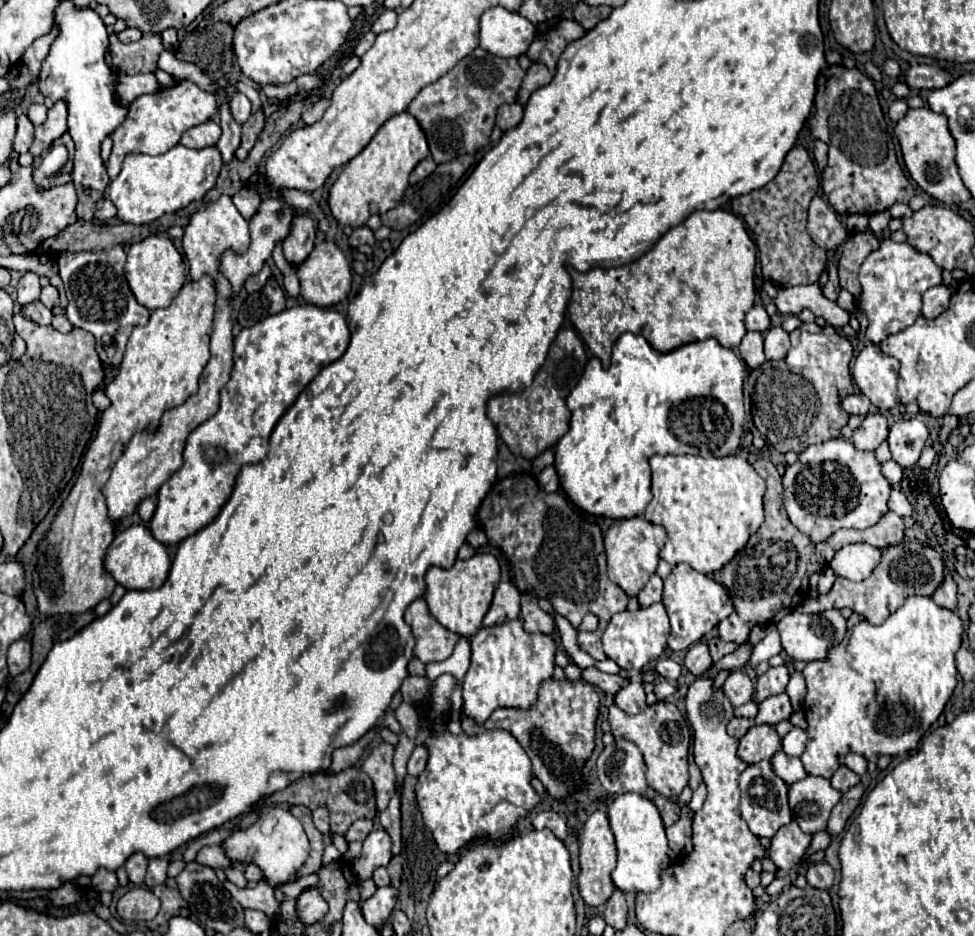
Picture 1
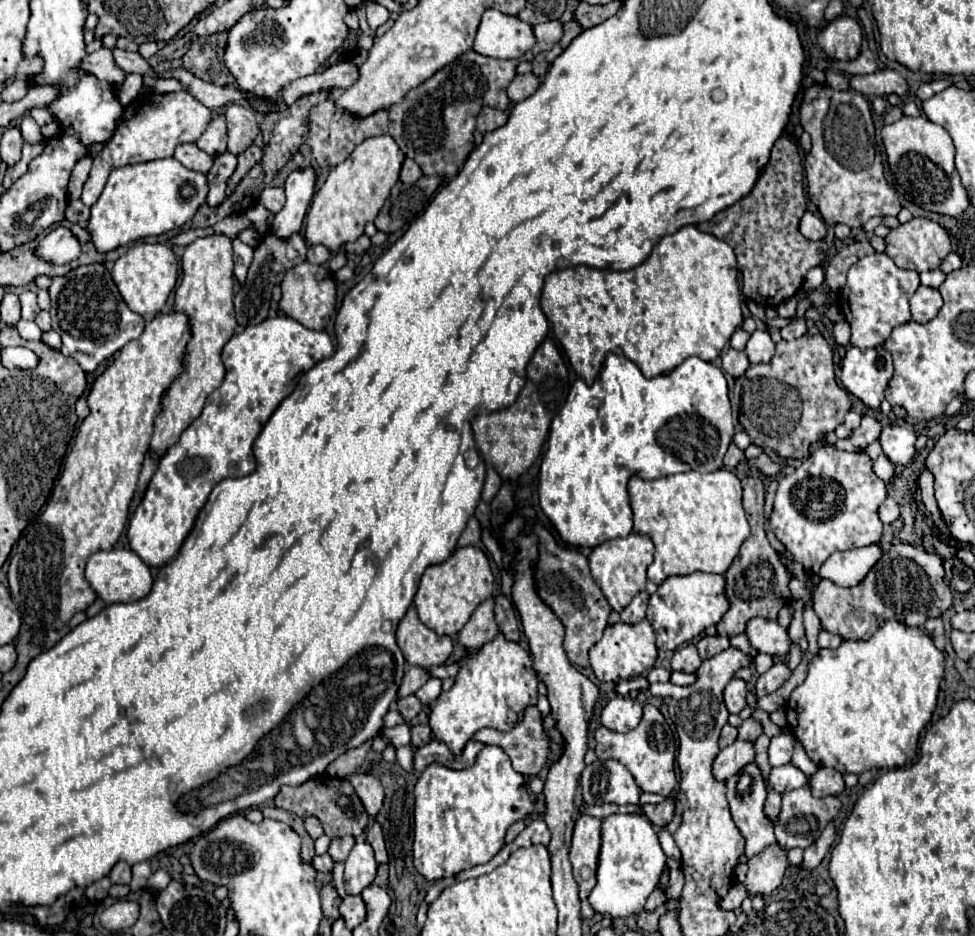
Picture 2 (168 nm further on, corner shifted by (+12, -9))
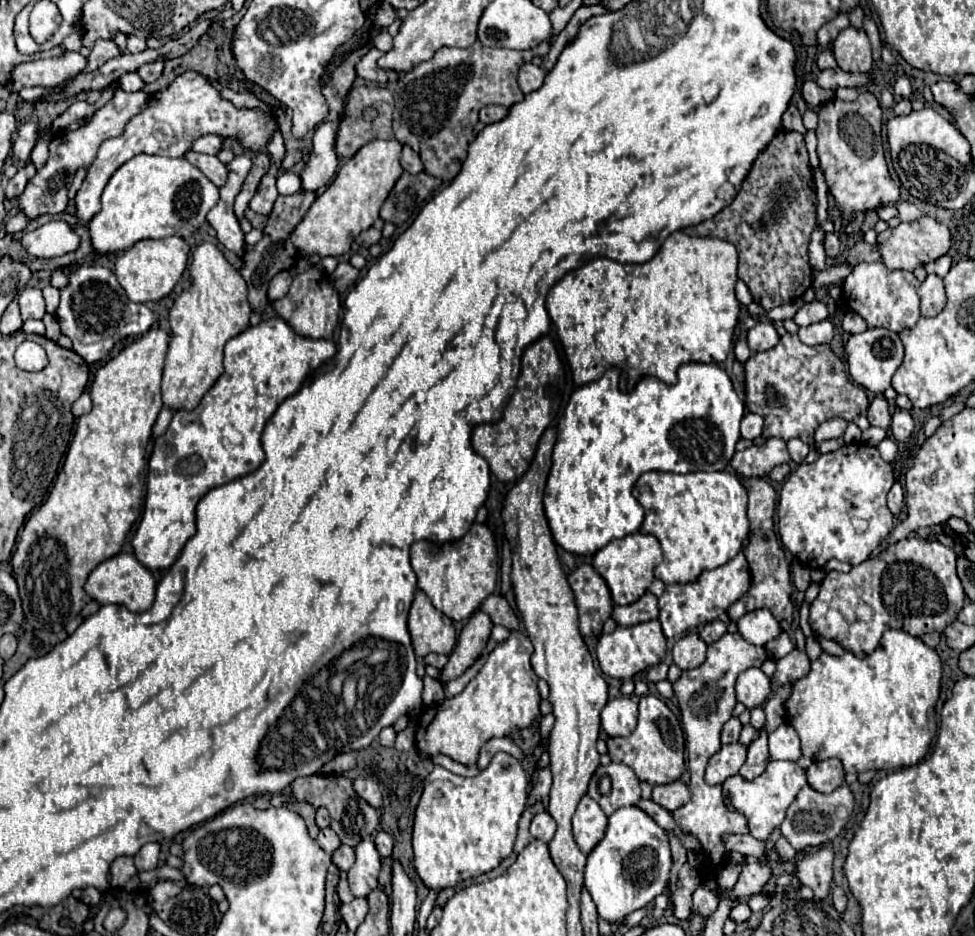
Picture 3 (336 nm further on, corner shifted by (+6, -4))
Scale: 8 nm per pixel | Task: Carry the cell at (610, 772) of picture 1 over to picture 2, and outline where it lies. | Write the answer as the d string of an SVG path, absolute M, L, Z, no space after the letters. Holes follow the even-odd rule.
M615 759L595 761L581 775L585 805L629 805L639 803L641 789L625 765Z

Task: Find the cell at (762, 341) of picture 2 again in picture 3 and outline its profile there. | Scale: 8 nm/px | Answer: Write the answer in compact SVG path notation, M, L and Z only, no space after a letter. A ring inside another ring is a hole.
M759 320L747 334L747 342L749 342L749 348L751 352L765 352L765 350L771 350L779 344L779 334L773 326L771 320Z

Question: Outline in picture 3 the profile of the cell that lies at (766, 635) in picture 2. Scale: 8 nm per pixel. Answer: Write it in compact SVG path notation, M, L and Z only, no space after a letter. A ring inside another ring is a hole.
M767 608L747 612L747 614L737 622L737 628L739 628L739 634L741 634L747 642L759 644L759 646L763 646L763 644L779 638L779 634L781 634L779 622L775 620L775 616L773 616Z

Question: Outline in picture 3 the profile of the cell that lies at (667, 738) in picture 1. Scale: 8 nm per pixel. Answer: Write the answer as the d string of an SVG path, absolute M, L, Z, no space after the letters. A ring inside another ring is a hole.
M651 694L641 698L641 716L637 728L625 738L607 738L607 748L613 762L617 760L631 766L635 774L651 786L675 782L685 770L685 738L681 724L665 702Z

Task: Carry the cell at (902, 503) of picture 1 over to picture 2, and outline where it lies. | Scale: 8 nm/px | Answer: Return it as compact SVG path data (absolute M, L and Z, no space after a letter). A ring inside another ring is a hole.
M887 497L885 503L879 507L879 517L881 517L881 521L885 525L893 523L895 519L899 519L899 505L897 505L897 501L893 497Z

